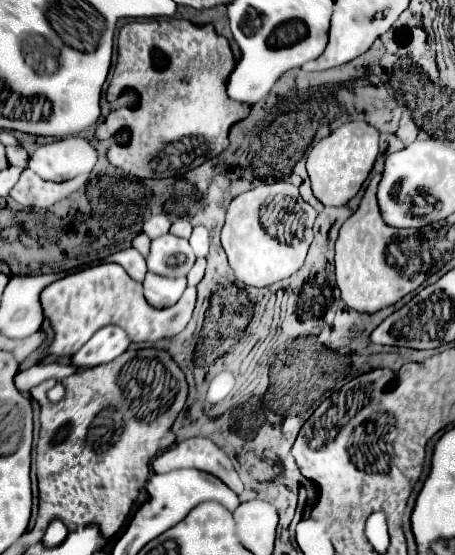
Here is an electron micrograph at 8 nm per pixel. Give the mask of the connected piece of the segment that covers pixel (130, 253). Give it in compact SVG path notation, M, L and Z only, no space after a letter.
M127 248L121 252L115 252L113 256L109 256L109 262L117 262L125 268L125 272L137 280L143 282L145 274L147 274L147 266L145 266L145 258L135 250L135 248Z

